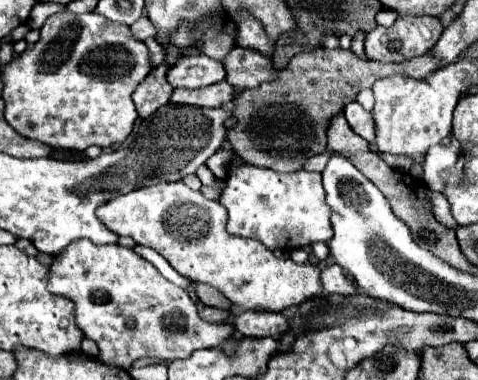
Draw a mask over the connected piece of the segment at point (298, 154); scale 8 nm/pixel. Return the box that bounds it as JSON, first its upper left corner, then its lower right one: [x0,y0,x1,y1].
[228,47,436,171]

